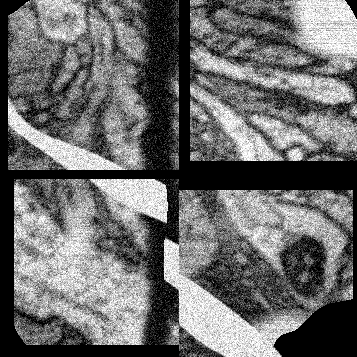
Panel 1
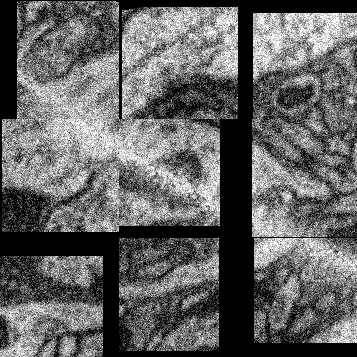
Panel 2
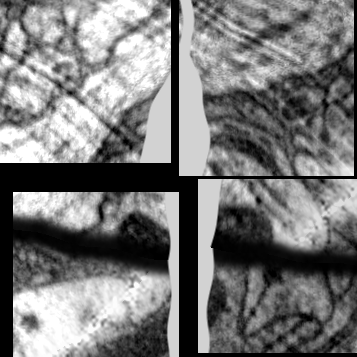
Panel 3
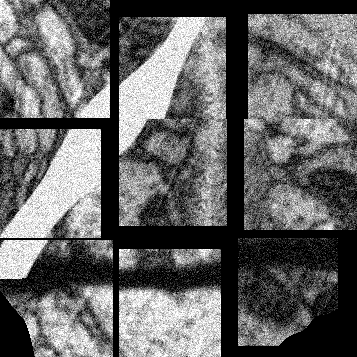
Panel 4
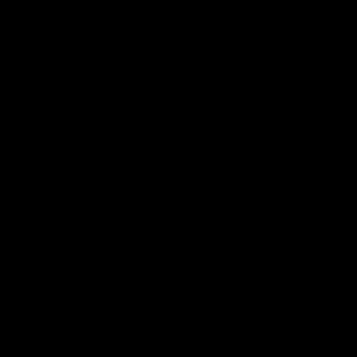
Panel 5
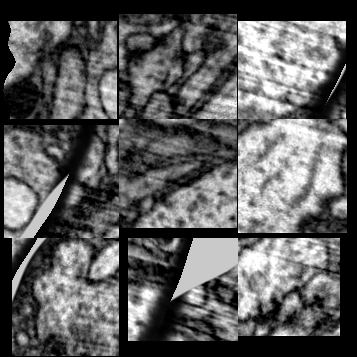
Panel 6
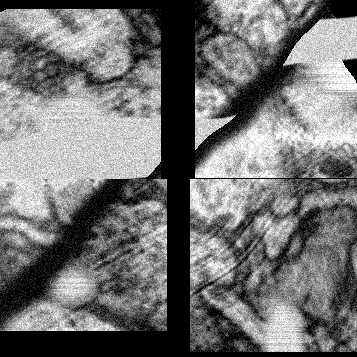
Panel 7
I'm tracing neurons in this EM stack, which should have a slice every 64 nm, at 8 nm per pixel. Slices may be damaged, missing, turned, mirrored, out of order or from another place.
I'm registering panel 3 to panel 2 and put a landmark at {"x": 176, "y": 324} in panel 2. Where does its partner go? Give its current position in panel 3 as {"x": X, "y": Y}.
{"x": 271, "y": 285}

